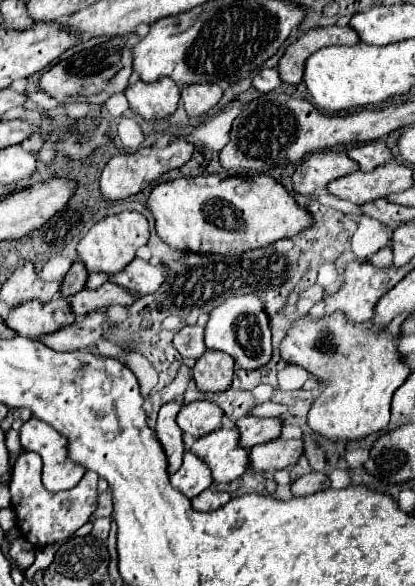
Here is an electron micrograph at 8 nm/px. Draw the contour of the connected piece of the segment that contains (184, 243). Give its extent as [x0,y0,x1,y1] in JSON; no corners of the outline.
[147,175,313,255]

